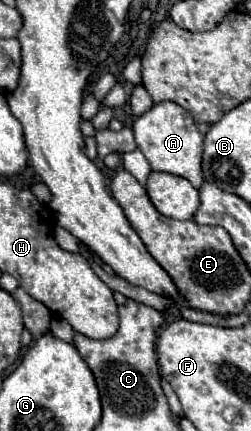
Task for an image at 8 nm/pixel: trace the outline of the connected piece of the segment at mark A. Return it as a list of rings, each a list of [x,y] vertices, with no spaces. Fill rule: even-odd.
[[[162,101],[152,105],[144,115],[136,117],[134,125],[136,145],[146,153],[154,171],[166,171],[188,179],[196,189],[202,185],[202,133],[198,131],[192,115],[174,101]]]

